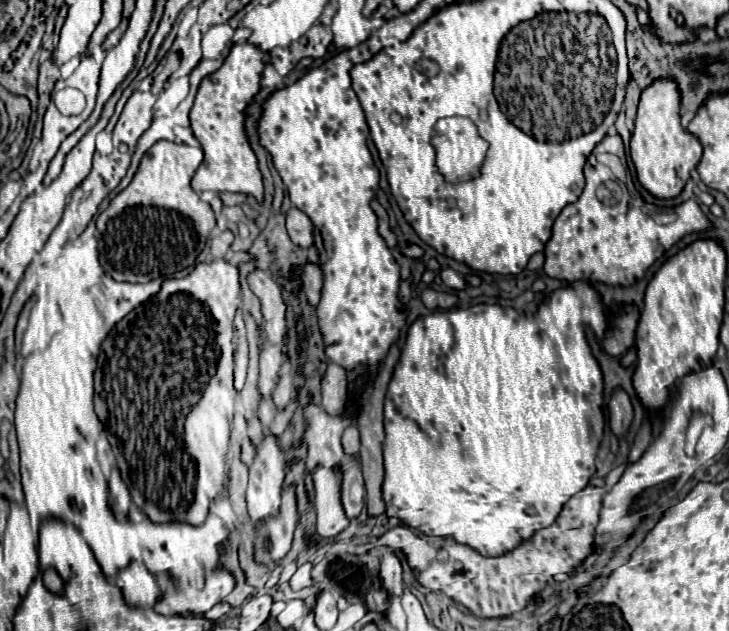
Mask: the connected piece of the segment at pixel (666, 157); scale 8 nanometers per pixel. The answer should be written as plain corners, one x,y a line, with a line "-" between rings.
656,78
644,88
638,104
636,128
630,138
630,156
638,172
640,184
656,198
674,198
682,192
690,170
702,158
700,140
680,124
680,90
672,78

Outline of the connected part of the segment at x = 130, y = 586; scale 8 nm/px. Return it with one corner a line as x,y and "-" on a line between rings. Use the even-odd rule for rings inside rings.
132,562
128,568
120,570
114,584
122,590
124,602
132,606
150,608
162,594
154,576
144,568
142,562

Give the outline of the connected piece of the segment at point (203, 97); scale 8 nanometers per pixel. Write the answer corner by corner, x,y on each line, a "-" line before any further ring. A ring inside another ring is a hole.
248,42
234,44
228,56
224,58
222,66
216,72
202,78
194,98
194,106
190,110
190,128
204,150
204,162
198,166
192,178
192,188
196,192
230,190
250,196
258,196
264,192
258,160
244,134
242,112
252,102
254,94
260,90
264,64
264,54
256,46

